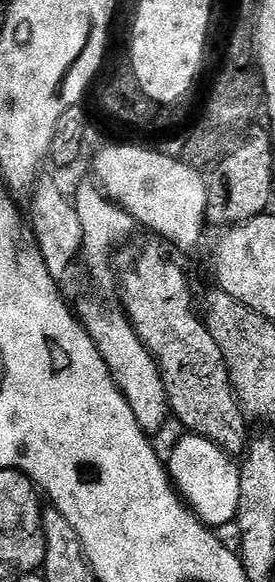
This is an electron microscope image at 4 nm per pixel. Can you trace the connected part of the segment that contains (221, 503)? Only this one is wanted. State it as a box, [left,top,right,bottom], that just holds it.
[166,432,242,527]

